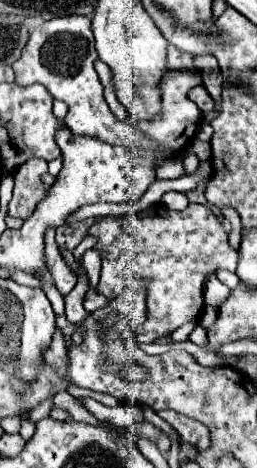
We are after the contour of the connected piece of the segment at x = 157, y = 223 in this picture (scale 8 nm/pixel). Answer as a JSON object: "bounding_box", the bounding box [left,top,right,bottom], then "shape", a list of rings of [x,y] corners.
{"bounding_box":[88,203,238,344],"shape":[[[156,203],[154,207],[138,213],[128,213],[124,217],[102,217],[96,221],[88,235],[96,237],[94,249],[100,251],[102,271],[100,271],[100,293],[106,297],[118,297],[124,293],[132,293],[140,289],[142,281],[148,281],[146,291],[146,321],[133,328],[138,343],[148,344],[162,337],[168,337],[172,331],[182,327],[188,321],[200,317],[204,307],[204,281],[216,269],[236,271],[238,251],[230,249],[228,235],[218,221],[218,217],[204,205],[192,203],[184,211],[170,211],[166,205]]]}

